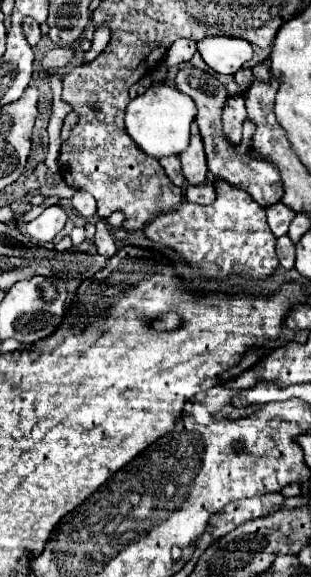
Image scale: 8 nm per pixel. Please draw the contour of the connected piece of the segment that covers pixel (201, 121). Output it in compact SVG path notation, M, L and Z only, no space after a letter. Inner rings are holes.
M197 68L179 70L175 76L175 86L181 92L185 92L187 96L191 96L193 102L197 104L199 114L197 114L195 122L199 124L199 132L201 132L201 138L205 144L205 154L207 154L207 168L209 168L209 174L213 176L213 182L221 180L221 182L227 182L235 188L245 190L263 208L281 202L285 192L283 192L283 182L281 182L277 166L269 158L263 158L261 154L257 154L253 148L247 148L243 154L239 154L239 150L237 150L239 144L231 142L231 138L223 132L221 112L225 108L225 102L231 96L227 92L227 88L213 74L207 74Z

